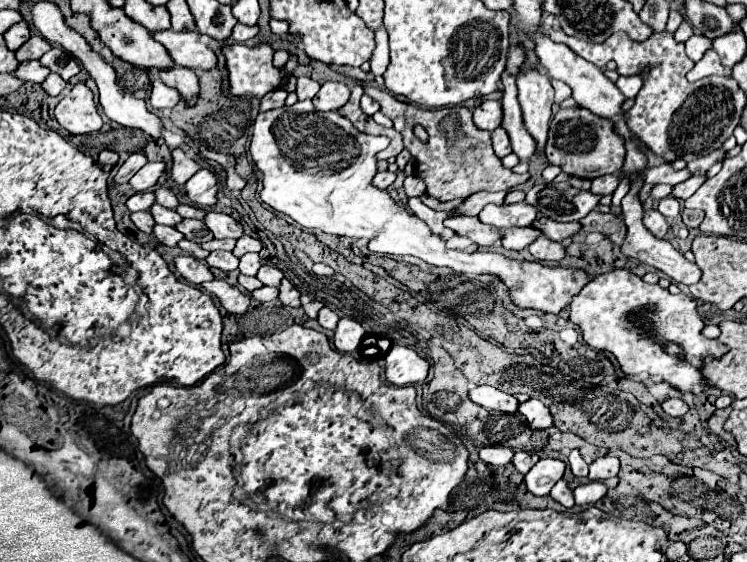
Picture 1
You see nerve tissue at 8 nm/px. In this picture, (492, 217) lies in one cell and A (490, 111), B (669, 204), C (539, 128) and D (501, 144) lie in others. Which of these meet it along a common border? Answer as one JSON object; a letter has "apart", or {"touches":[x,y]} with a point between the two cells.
{"A":"apart","B":"apart","C":"apart","D":"apart"}

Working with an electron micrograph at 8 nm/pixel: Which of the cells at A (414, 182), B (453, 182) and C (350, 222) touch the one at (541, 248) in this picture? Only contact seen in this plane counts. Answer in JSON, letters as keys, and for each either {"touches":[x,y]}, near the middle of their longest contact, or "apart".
{"A":"apart","B":"apart","C":{"touches":[546,262]}}

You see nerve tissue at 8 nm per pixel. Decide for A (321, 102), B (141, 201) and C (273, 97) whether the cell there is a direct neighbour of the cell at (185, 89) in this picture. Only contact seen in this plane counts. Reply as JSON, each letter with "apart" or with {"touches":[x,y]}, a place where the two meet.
{"A":"apart","B":"apart","C":"apart"}

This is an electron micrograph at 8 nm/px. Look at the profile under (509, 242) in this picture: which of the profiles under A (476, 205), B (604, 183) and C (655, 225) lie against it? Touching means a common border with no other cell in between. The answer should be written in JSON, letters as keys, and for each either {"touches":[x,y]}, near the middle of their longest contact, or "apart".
{"A":"apart","B":"apart","C":"apart"}

